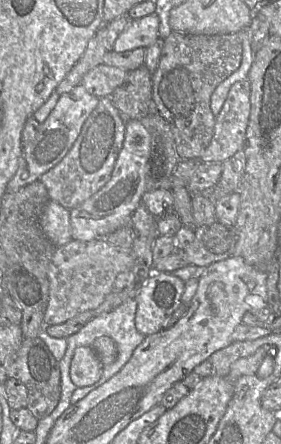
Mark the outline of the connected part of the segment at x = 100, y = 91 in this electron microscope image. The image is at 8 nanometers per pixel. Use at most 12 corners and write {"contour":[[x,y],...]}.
{"contour":[[99,64],[80,82],[87,92],[111,97],[128,72]]}

